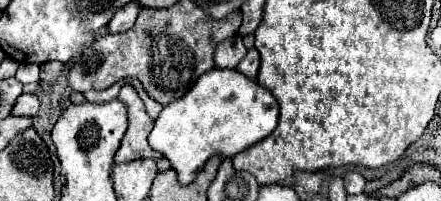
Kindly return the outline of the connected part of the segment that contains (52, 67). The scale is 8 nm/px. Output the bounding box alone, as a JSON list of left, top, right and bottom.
[40,62,64,84]

